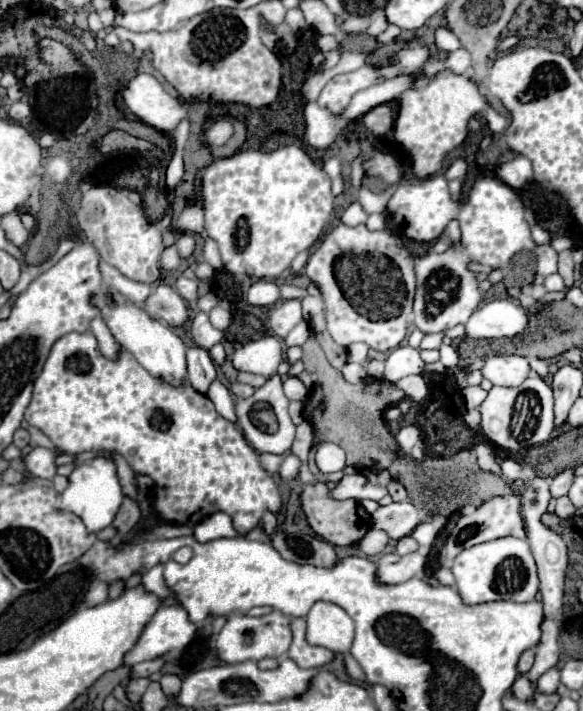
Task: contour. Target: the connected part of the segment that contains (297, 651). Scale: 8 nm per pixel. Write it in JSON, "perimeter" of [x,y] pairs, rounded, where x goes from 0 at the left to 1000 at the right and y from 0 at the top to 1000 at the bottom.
{"perimeter":[[[503,871],[499,879],[503,887],[503,904],[496,910],[492,924],[509,930],[509,935],[530,941],[530,938],[551,938],[571,927],[571,918],[557,910],[537,910],[523,899],[523,871]]]}

